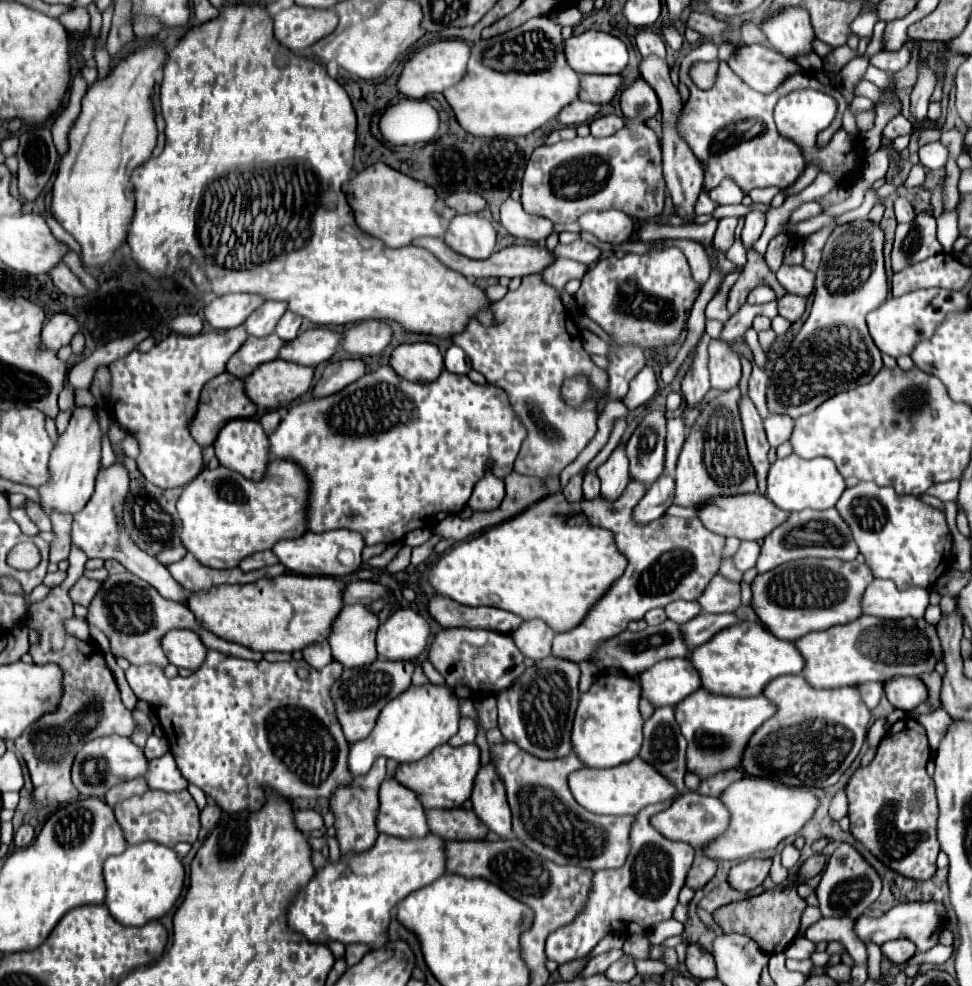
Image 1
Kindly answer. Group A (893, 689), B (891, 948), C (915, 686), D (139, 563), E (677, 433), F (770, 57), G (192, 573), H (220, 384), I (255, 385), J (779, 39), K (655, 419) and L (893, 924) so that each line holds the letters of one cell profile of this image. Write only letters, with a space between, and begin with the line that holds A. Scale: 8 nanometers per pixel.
A C
B
D
E
F
G
H
I
J
K
L

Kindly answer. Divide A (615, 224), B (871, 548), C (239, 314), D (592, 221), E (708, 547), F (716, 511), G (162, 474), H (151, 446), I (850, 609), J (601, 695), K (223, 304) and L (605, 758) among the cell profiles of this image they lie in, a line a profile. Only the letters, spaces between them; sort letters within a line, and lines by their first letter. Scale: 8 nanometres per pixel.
A D
B
C K
E
F
G H
I
J L

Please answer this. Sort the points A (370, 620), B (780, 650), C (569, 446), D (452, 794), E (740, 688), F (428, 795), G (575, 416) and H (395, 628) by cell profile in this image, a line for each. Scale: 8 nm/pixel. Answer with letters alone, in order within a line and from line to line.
A
B E
C G
D F
H

